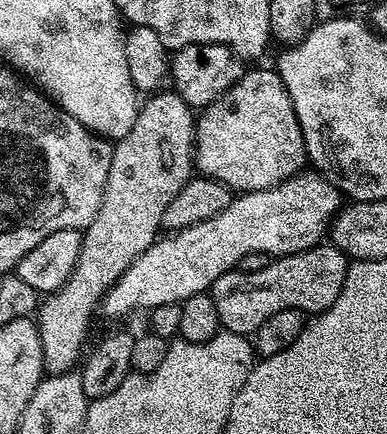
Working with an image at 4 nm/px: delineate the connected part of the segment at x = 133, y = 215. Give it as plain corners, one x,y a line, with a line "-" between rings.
174,90
157,91
145,100
139,105
130,134
115,141
102,206
98,206
94,222
83,229
82,250
70,278
58,291
45,295
39,305
38,351
44,359
45,373
71,372
81,363
92,311
101,307
112,285
158,239
166,206
194,175
194,109

